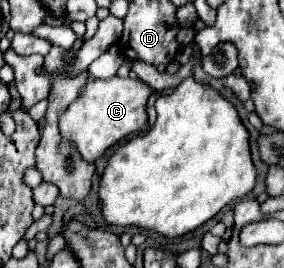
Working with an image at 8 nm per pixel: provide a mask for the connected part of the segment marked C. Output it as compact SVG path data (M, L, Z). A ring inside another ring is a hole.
M111 77L111 79L95 79L87 81L81 95L61 113L59 117L59 133L69 145L73 145L85 161L95 161L101 157L111 145L119 139L143 131L147 127L147 111L145 103L153 89L133 77Z

